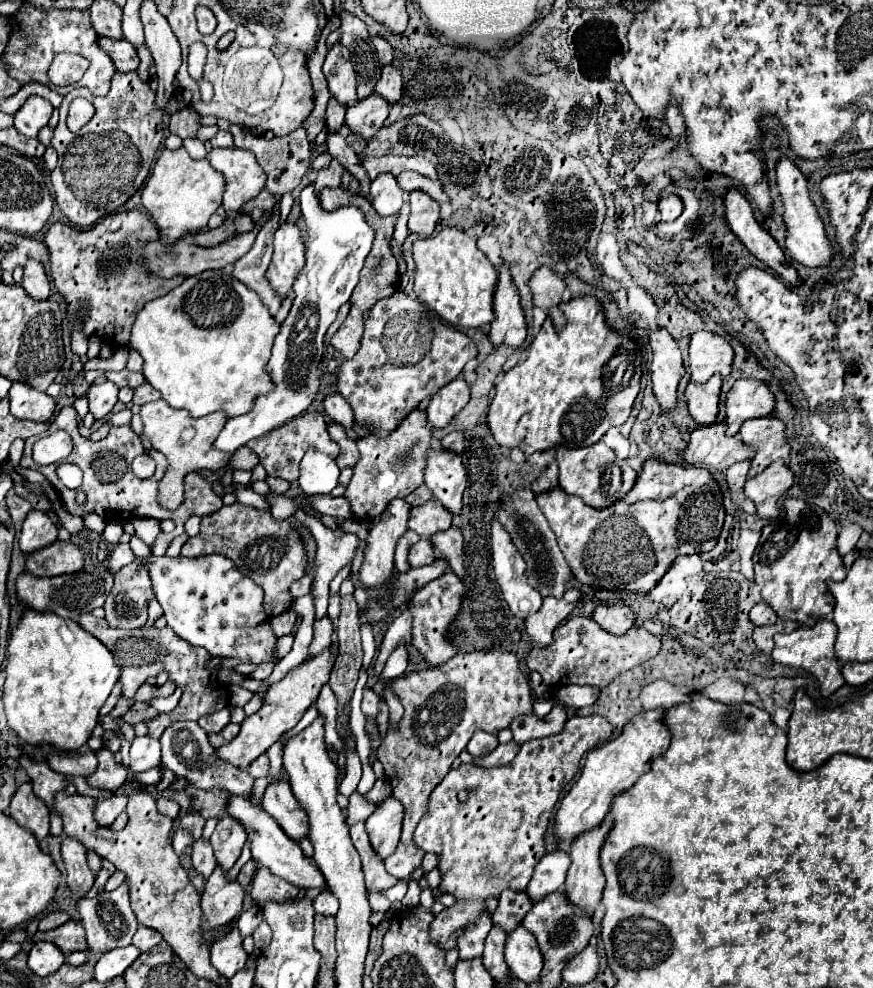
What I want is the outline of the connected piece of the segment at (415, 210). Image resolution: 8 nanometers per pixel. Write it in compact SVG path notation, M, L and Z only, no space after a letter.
M422 191L410 193L410 217L408 217L410 233L430 237L438 223L438 215L440 207L432 197L428 197Z

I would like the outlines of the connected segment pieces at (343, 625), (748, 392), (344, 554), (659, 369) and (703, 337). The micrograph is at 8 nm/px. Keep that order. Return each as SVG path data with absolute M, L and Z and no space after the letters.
M342 597L342 613L338 625L338 655L330 673L330 687L338 697L338 711L350 701L362 667L360 645L360 613L354 597Z
M738 379L726 395L726 417L728 425L726 435L732 437L738 433L740 425L746 419L766 417L774 409L774 395L758 379Z
M296 511L294 521L302 523L316 539L318 551L316 551L316 577L312 585L312 595L314 595L314 605L316 605L316 621L326 617L328 611L328 601L322 601L322 593L328 593L330 581L338 575L342 567L352 563L360 539L354 533L346 533L340 527L330 529L322 525L316 517Z
M664 327L650 329L650 349L652 349L652 385L654 385L654 395L658 403L668 411L676 405L676 387L678 381L684 375L684 363L678 345L674 339L668 335Z
M698 331L692 335L688 349L690 349L690 381L702 385L714 373L720 373L722 377L730 375L734 351L724 337L708 331Z

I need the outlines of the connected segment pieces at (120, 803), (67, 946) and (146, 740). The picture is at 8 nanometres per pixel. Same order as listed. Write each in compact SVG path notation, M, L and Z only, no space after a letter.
M116 791L110 797L102 799L96 805L96 821L100 821L102 825L112 825L112 821L126 809L128 803L128 795L124 791Z
M70 919L68 923L46 931L46 933L36 933L38 941L50 941L54 943L64 955L72 953L72 951L86 951L88 943L86 943L86 933L84 933L84 925L80 921Z
M136 735L130 747L130 769L146 771L160 765L160 741L148 735Z

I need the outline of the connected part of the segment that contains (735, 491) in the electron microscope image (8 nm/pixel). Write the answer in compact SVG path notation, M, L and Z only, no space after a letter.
M742 461L742 463L736 463L732 465L728 471L726 471L726 483L728 483L728 491L730 491L730 497L734 501L736 507L742 507L744 513L748 515L754 515L756 513L756 507L752 505L750 499L744 497L744 481L746 481L746 475L748 475L748 469L750 469L750 461Z

